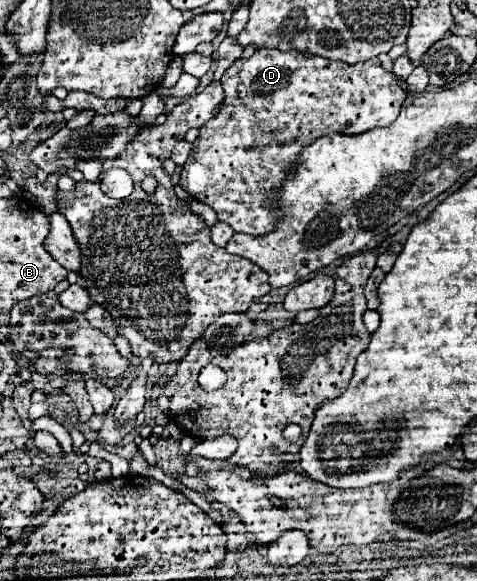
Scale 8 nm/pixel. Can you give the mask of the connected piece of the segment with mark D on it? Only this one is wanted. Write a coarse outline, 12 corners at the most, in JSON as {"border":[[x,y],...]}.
{"border":[[258,49],[180,187],[266,235],[300,151],[390,125],[394,75]]}

